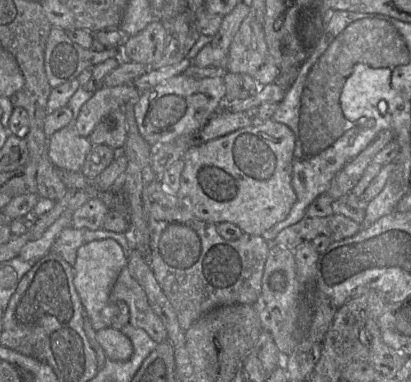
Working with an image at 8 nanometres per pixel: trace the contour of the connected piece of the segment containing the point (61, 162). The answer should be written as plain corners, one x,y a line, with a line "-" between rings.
74,123
52,134
47,141
47,154
57,169
81,171
92,143
81,136

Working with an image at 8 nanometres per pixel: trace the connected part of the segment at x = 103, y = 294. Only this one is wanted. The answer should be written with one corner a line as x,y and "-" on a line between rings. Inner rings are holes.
102,238
85,242
77,250
73,264
73,282
89,320
109,302
109,294
121,270
127,266
127,251
114,239

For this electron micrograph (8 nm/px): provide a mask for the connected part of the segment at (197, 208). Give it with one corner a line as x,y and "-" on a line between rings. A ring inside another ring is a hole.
270,118
261,122
255,122
252,125
239,128
226,135
220,136
216,139
207,141
200,145
188,148
183,154
184,169
181,174
180,188
177,193
182,201
182,205
189,208
189,210
199,219
218,224
220,222
230,222
239,226
244,233
262,236
267,230
271,229
275,224
284,220
294,203
296,202
296,193
292,187
292,173
294,151
296,146
296,135
292,128
282,122

